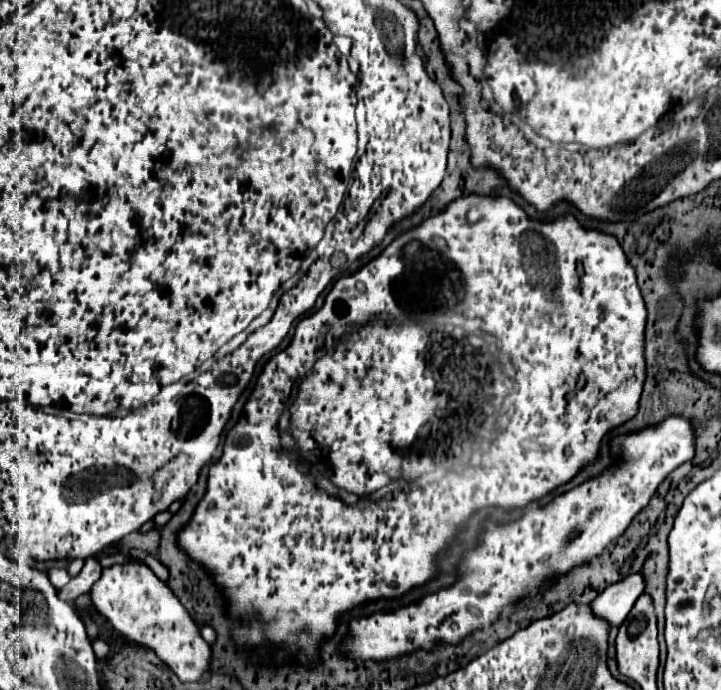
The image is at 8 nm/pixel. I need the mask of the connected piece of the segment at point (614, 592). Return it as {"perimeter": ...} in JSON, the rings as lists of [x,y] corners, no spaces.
{"perimeter":[[[638,573],[634,577],[626,577],[626,581],[620,581],[618,585],[610,585],[610,589],[600,593],[590,607],[598,619],[608,623],[608,627],[620,627],[642,593],[644,579]]]}

